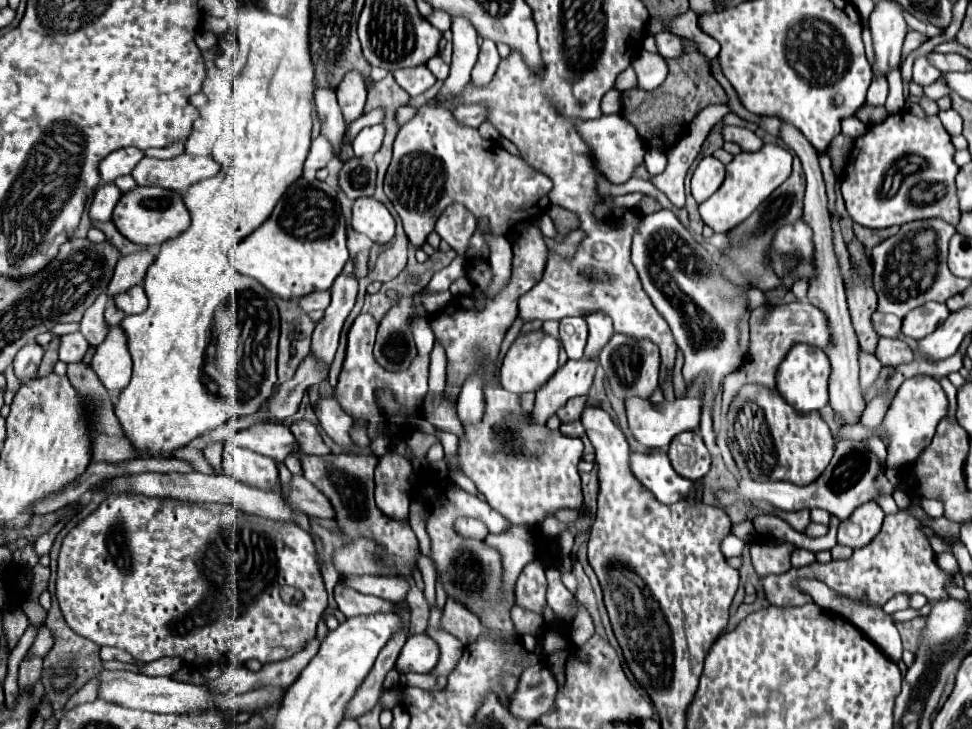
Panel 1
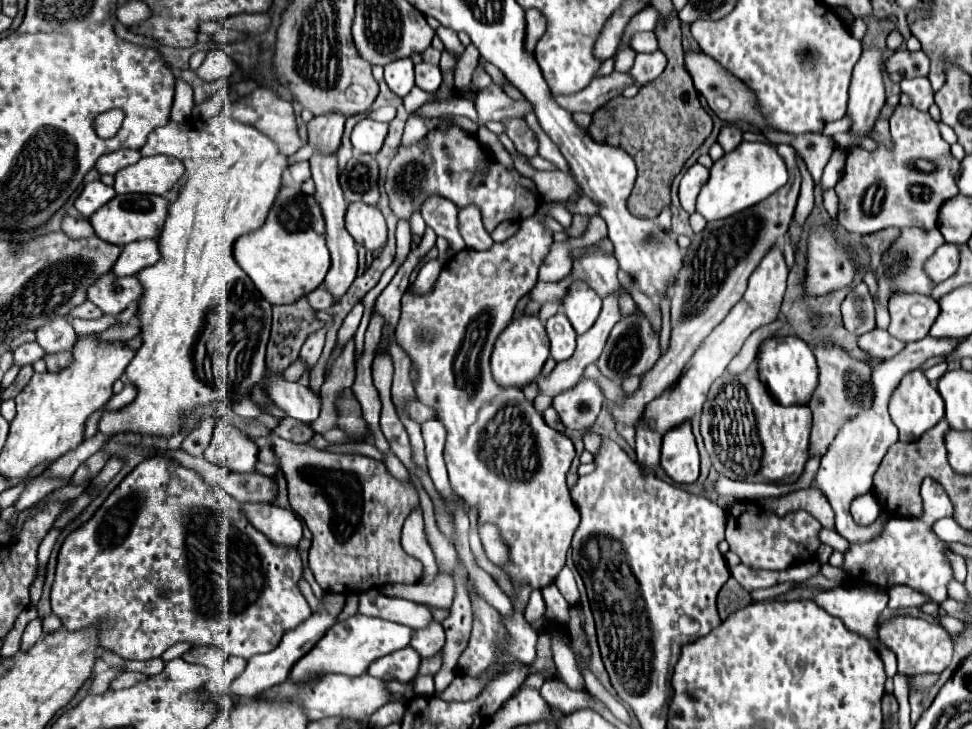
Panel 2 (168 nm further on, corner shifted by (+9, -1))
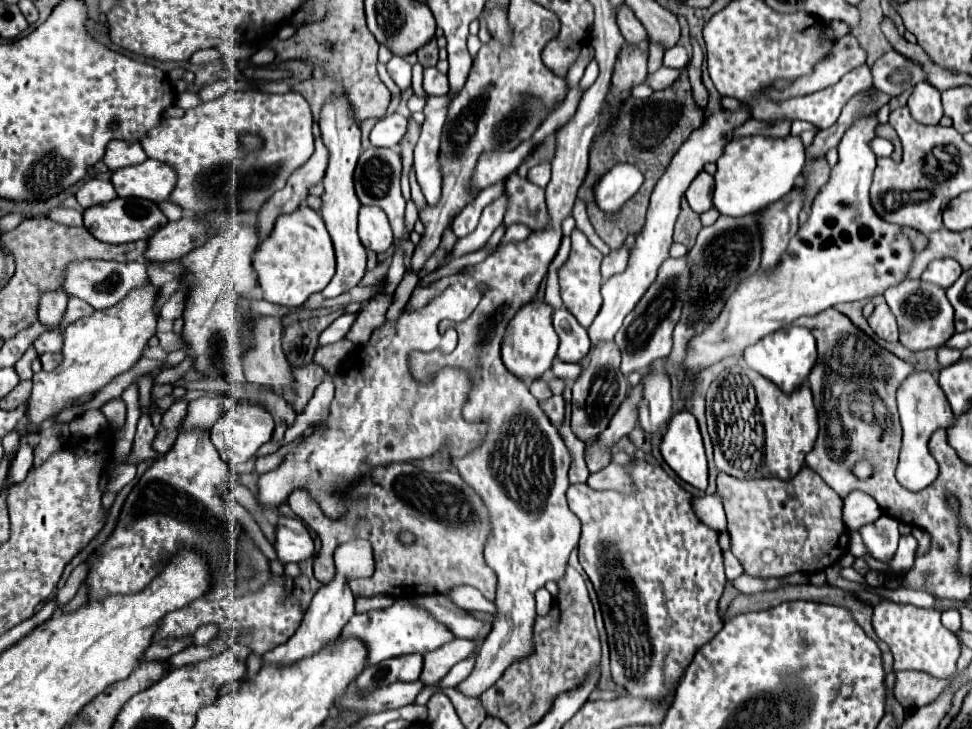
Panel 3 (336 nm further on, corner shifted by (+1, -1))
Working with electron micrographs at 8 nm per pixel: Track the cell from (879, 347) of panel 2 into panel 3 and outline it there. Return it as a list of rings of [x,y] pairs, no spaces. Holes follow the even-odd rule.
[[[885,302],[877,304],[873,314],[869,316],[869,326],[873,328],[873,332],[883,338],[885,342],[899,342],[899,334],[897,334],[897,320],[893,316],[893,312],[889,310],[889,306]]]

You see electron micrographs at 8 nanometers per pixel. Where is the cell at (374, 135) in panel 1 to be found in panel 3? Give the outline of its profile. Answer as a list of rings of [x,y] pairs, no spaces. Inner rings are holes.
[[[399,114],[383,116],[373,126],[369,140],[373,146],[379,146],[379,148],[395,148],[399,140],[405,136],[405,130],[407,130],[407,118]]]

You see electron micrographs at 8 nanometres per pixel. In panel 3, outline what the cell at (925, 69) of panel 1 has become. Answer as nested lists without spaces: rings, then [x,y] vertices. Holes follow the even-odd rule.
[[[929,82],[915,84],[907,106],[909,106],[913,118],[921,124],[939,124],[939,120],[943,116],[941,92],[937,92],[937,88],[931,88]]]

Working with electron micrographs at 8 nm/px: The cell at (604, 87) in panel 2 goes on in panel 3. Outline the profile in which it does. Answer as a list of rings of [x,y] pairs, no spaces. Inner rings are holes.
[[[659,68],[657,72],[653,74],[647,74],[645,78],[645,84],[653,90],[663,90],[667,86],[671,86],[679,76],[679,70],[673,70],[673,68]]]

